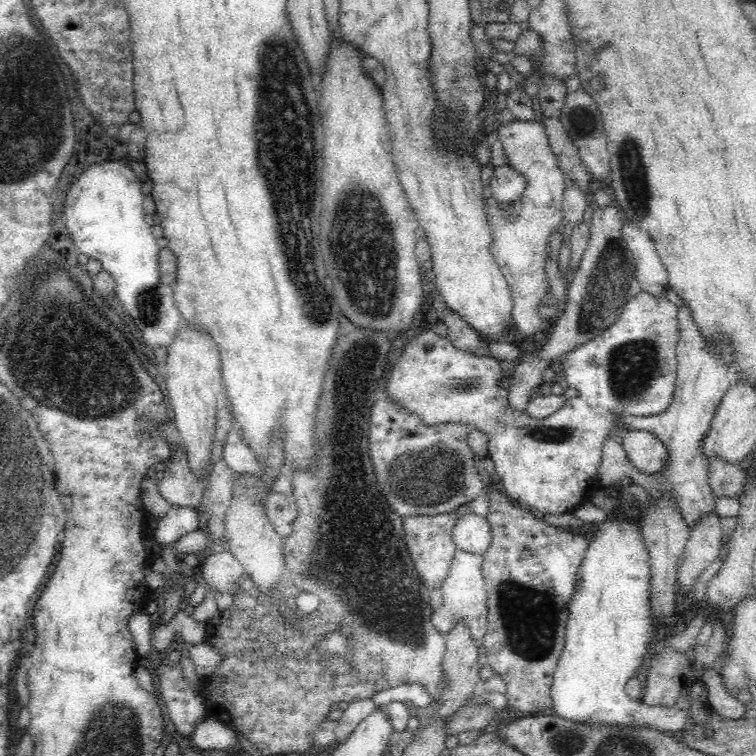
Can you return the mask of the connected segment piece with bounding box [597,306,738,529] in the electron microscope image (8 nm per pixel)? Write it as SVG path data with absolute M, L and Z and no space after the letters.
M682 306L682 308L678 310L677 320L679 323L679 337L676 348L677 383L674 389L674 398L672 402L670 402L670 406L668 406L662 414L643 417L622 417L619 421L625 430L644 430L656 435L656 437L665 444L666 450L668 451L669 459L667 465L653 475L640 472L640 470L630 462L626 452L624 452L622 446L623 431L618 429L615 430L611 438L608 438L602 446L602 458L600 468L598 468L597 478L601 482L602 487L605 487L618 482L618 480L622 480L622 478L628 477L634 484L638 484L638 486L646 489L650 498L650 500L647 501L648 504L651 504L652 500L660 498L662 494L671 496L671 499L683 514L686 524L692 529L692 526L694 526L696 522L700 522L700 518L702 518L704 514L710 514L710 512L714 512L715 510L716 498L712 494L708 478L709 461L702 452L701 442L702 439L706 438L706 434L708 434L708 430L710 430L714 414L716 414L718 410L718 405L722 400L723 394L727 392L731 383L736 381L738 376L736 366L734 365L734 346L731 344L731 340L727 340L725 337L716 340L716 342L705 340L705 338L702 337L702 331L696 326L690 309L686 306Z

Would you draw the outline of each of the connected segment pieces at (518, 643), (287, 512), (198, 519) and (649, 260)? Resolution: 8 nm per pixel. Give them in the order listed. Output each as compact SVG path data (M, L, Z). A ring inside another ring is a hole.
M491 478L491 487L489 488L490 494L489 494L489 510L486 515L486 519L488 523L490 523L490 529L492 529L492 542L490 542L490 546L488 546L488 550L483 554L483 563L482 563L482 573L484 574L484 582L485 582L485 589L487 592L487 605L488 605L488 626L487 626L487 633L484 635L483 638L483 646L487 649L486 655L487 655L487 662L490 664L490 666L494 669L494 672L499 678L501 678L504 686L505 686L505 696L507 698L507 704L510 706L514 706L514 708L517 708L520 710L520 712L530 712L533 714L537 714L538 711L540 710L545 710L547 708L552 709L552 699L551 699L551 686L553 683L553 674L554 671L556 670L560 655L562 654L562 650L564 648L565 644L565 630L566 630L566 622L568 620L569 613L568 611L568 602L570 602L570 598L573 597L574 590L577 589L576 586L576 574L578 573L578 570L581 568L582 564L582 558L584 558L584 554L586 554L586 550L588 550L588 542L589 538L588 535L584 532L580 532L578 530L568 530L568 529L563 529L560 527L554 527L548 525L548 523L544 522L542 518L536 517L536 513L527 509L527 507L522 507L522 506L514 506L510 503L509 496L502 491L502 488L500 487L500 482L498 483L492 483Z
M276 492L268 493L265 498L265 511L276 532L283 539L290 536L294 519L299 511L293 495Z
M174 506L158 520L152 538L160 545L173 544L202 525L202 517L196 506Z
M620 220L620 233L635 258L635 275L642 291L657 300L666 299L669 278L650 235L631 220Z

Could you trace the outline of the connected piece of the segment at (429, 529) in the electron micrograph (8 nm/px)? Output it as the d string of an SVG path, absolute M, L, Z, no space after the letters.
M470 503L460 505L454 512L437 515L412 515L403 518L404 540L407 550L414 562L418 575L428 588L439 588L450 569L450 562L454 558L457 547L453 542L452 530L458 518L470 514Z

